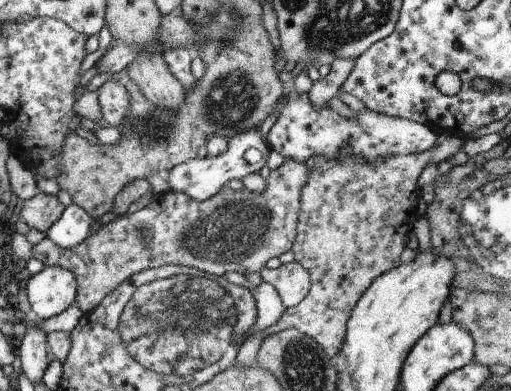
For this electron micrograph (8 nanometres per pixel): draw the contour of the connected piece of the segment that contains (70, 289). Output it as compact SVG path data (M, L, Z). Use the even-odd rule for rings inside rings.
M57 265L47 267L40 272L31 275L26 284L28 300L31 305L32 313L41 320L55 317L63 313L65 308L76 303L76 279L69 269L63 269Z

